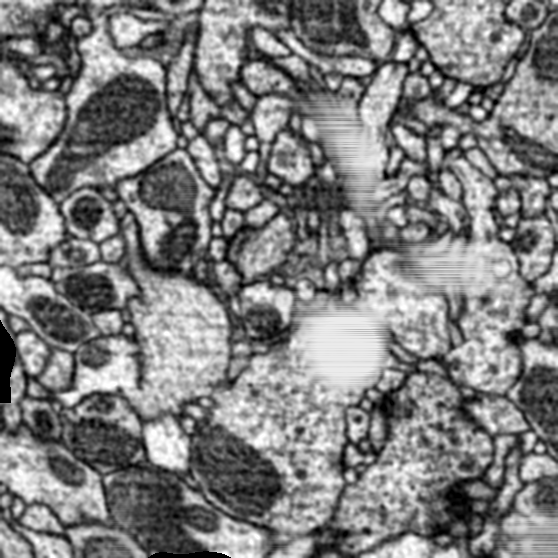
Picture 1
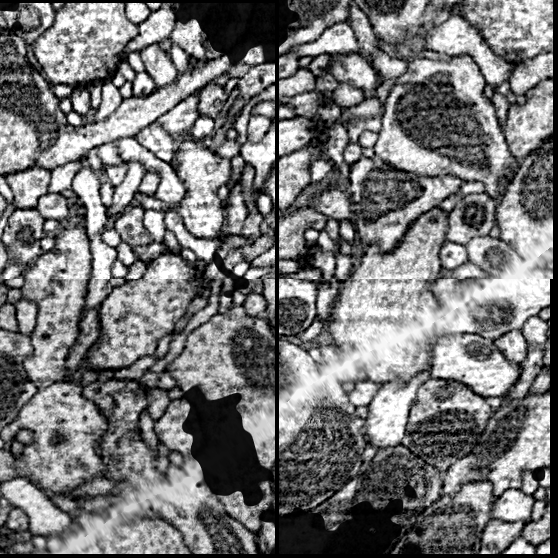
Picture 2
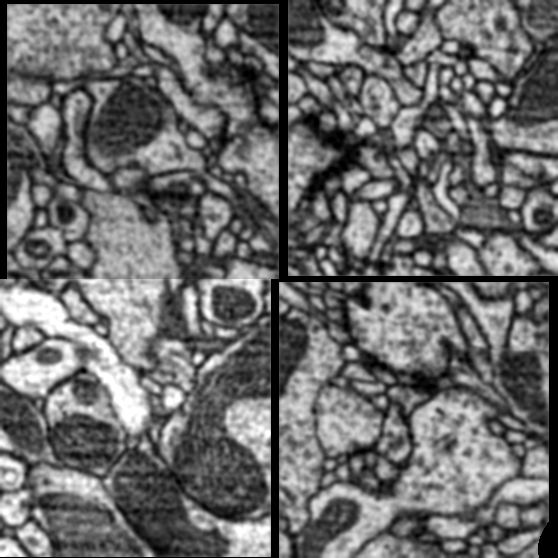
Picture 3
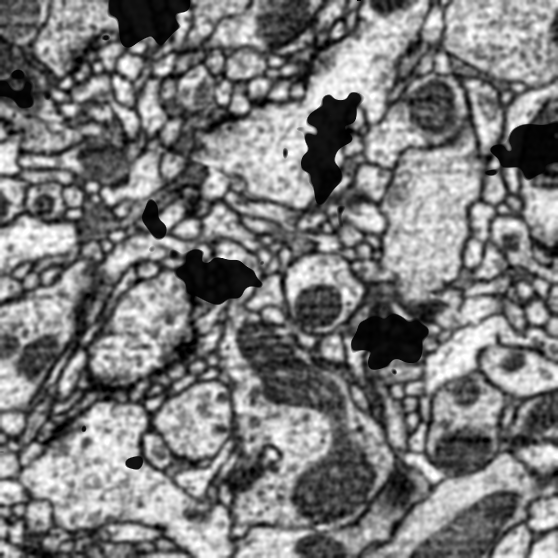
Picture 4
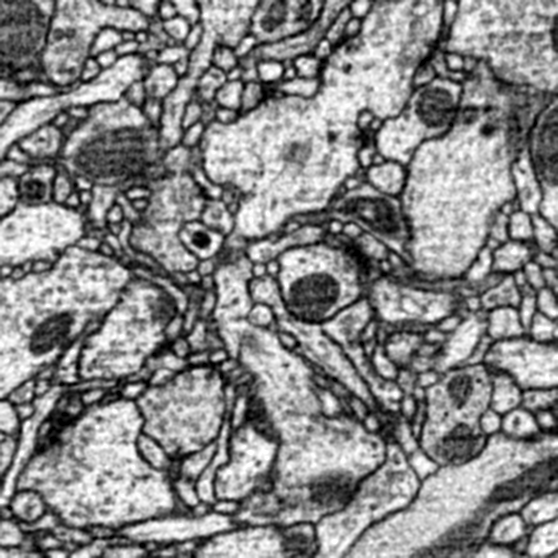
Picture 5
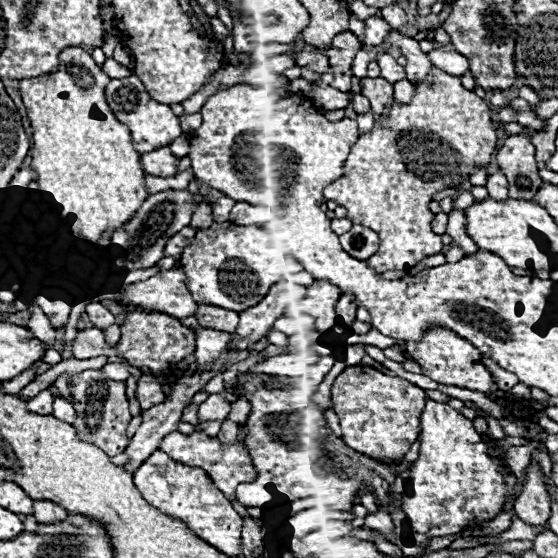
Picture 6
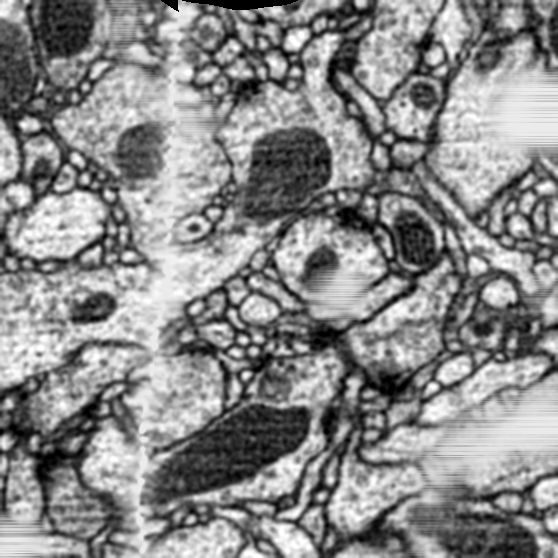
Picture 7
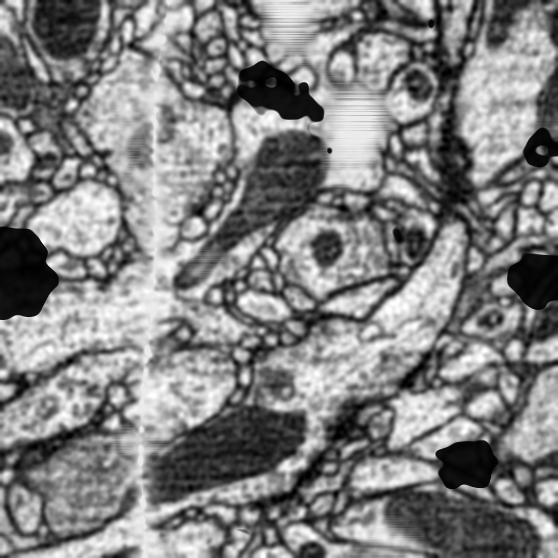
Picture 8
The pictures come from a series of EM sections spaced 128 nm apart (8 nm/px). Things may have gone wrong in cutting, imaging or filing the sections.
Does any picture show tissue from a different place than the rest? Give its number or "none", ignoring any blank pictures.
none

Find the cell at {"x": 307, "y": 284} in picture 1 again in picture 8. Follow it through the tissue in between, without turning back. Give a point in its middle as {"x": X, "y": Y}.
{"x": 266, "y": 307}

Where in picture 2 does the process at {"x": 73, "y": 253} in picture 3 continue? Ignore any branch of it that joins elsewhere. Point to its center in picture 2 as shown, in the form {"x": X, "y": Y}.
{"x": 453, "y": 255}

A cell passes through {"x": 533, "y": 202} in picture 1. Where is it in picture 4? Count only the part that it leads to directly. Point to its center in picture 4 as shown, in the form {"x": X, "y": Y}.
{"x": 105, "y": 158}

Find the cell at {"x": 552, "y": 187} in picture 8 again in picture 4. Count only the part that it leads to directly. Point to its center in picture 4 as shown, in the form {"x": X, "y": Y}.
{"x": 494, "y": 263}

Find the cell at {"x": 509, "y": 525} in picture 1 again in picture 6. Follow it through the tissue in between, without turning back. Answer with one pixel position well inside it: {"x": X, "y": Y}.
{"x": 532, "y": 507}

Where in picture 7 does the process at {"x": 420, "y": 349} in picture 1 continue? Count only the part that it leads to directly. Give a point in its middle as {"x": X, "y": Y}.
{"x": 68, "y": 394}

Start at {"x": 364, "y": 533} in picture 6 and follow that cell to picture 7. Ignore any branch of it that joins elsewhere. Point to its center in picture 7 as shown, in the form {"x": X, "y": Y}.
{"x": 299, "y": 550}

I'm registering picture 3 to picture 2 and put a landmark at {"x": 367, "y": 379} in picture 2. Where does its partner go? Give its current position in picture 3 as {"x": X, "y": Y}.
{"x": 166, "y": 384}

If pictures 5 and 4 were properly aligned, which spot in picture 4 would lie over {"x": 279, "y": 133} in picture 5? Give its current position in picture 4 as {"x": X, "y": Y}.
{"x": 270, "y": 129}

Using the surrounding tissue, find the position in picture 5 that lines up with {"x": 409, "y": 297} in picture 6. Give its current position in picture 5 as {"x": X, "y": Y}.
{"x": 149, "y": 291}

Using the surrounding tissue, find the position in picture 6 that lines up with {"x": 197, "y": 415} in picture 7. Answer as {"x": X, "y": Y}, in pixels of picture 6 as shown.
{"x": 361, "y": 427}

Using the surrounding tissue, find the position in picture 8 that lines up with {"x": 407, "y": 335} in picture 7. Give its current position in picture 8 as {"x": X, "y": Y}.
{"x": 408, "y": 333}

